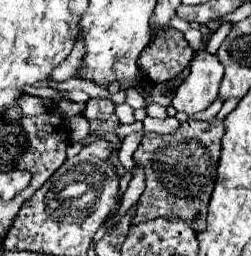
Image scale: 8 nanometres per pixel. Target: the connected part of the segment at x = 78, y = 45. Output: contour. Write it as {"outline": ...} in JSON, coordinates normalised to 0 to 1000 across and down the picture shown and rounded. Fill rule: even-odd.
{"outline":[[[307,141],[299,180],[291,180],[291,203],[275,211],[275,227],[267,227],[259,242],[243,242],[243,250],[211,273],[203,305],[211,305],[219,320],[259,320],[259,313],[275,313],[275,305],[315,305],[315,281],[323,281],[323,266],[331,266],[331,211],[339,211],[331,148]]]}

